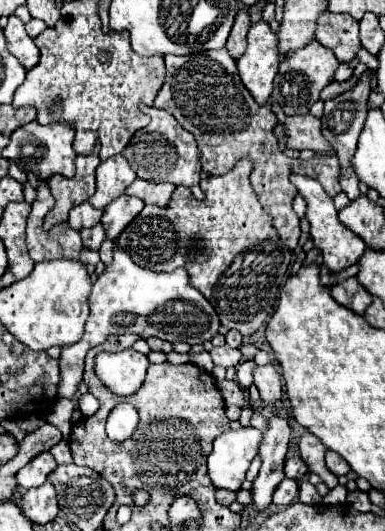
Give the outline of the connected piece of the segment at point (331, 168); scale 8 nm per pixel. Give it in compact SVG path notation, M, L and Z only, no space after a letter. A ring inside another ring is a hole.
M227 49L203 51L185 57L165 55L165 67L167 77L161 91L155 97L155 105L161 109L169 109L169 113L195 135L195 141L201 151L201 167L205 173L229 173L241 159L249 159L253 163L251 185L255 187L255 193L265 211L273 215L273 225L279 237L285 241L289 249L295 249L301 229L299 217L291 207L295 199L295 185L289 181L289 175L293 171L303 171L303 175L317 179L325 192L333 198L341 191L341 169L337 157L317 153L313 159L301 161L283 155L273 135L277 115L271 109L271 101L267 101L265 105L255 103L255 99L239 79L237 65L233 57L229 57Z

